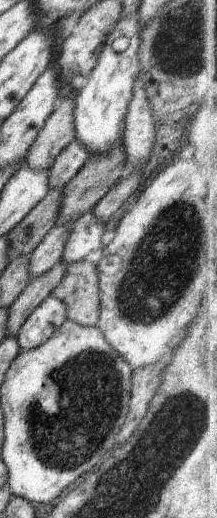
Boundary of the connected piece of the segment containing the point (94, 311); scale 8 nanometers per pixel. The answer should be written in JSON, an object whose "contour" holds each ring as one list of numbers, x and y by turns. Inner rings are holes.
{"contour":[[88,260,68,264,63,279,52,295,66,306,66,319,82,326,97,326,100,316,100,289,97,266]]}

